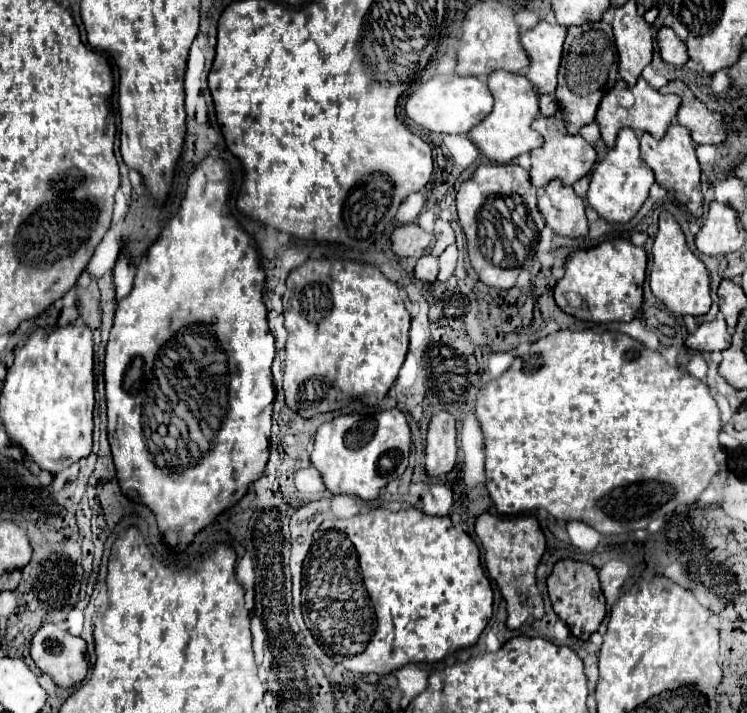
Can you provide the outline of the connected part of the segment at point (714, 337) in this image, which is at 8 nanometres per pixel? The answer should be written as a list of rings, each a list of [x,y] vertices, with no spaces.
[[[714,319],[714,321],[704,321],[698,325],[694,333],[690,333],[684,341],[684,345],[692,351],[724,351],[730,347],[730,333],[726,327],[724,319]]]

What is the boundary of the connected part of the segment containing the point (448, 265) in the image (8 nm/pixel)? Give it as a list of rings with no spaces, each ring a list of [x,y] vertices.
[[[450,245],[450,247],[440,255],[440,273],[438,273],[438,281],[446,281],[446,279],[454,273],[456,261],[458,261],[458,249],[456,249],[456,245]]]

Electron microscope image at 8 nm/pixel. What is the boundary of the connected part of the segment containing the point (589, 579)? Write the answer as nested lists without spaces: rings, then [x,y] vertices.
[[[560,559],[552,573],[546,579],[548,583],[548,595],[552,601],[552,607],[556,615],[570,627],[572,635],[588,641],[590,635],[598,629],[602,617],[606,615],[606,603],[604,595],[600,591],[600,581],[598,581],[598,571],[586,561],[574,561],[574,559]]]

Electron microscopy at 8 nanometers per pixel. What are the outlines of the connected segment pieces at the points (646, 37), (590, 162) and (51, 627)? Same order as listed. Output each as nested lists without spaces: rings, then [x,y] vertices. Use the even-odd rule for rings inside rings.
[[[626,1],[614,9],[612,27],[620,57],[620,75],[630,87],[634,87],[642,69],[652,61],[654,53],[650,23],[646,23],[644,17],[636,13],[634,1]]]
[[[538,115],[532,123],[532,127],[544,137],[544,147],[538,147],[534,149],[530,155],[532,155],[532,169],[530,169],[530,181],[536,185],[536,187],[542,187],[546,185],[548,181],[552,179],[560,179],[562,183],[566,185],[572,185],[574,181],[578,181],[580,177],[588,175],[590,169],[594,167],[596,163],[596,151],[592,149],[592,145],[580,137],[580,135],[570,135],[566,131],[566,123],[562,117],[558,115],[552,115],[552,117],[544,117],[544,115]]]
[[[44,623],[34,633],[32,645],[30,645],[30,657],[44,673],[48,673],[54,681],[58,681],[60,687],[72,687],[80,683],[88,675],[88,667],[90,667],[88,653],[86,653],[86,641],[82,637],[70,635],[70,631],[66,629],[58,629],[58,625],[54,623]]]

